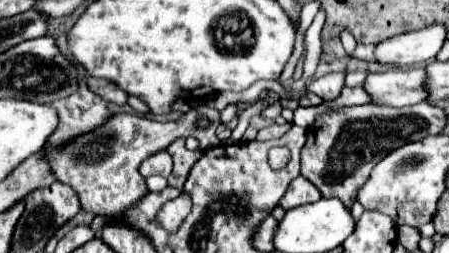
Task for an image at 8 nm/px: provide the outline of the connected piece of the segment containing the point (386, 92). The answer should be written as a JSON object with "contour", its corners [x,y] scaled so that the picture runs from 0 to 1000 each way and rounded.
{"contour":[[[947,265],[875,273],[857,289],[826,289],[808,344],[831,383],[831,407],[911,423],[951,399],[955,360],[947,344],[947,320],[951,320]]]}

